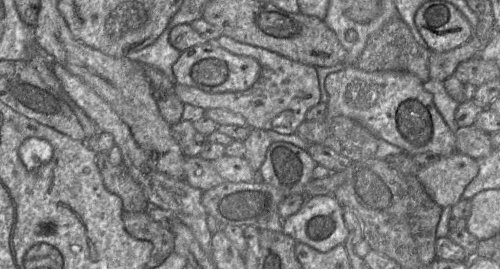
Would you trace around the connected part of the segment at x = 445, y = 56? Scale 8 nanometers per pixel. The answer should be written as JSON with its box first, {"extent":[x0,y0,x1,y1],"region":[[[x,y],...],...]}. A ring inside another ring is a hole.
{"extent":[429,36,484,81],"region":[[[473,36],[464,45],[450,51],[431,52],[429,55],[430,79],[444,81],[452,76],[460,63],[479,56],[484,44],[484,41]]]}

